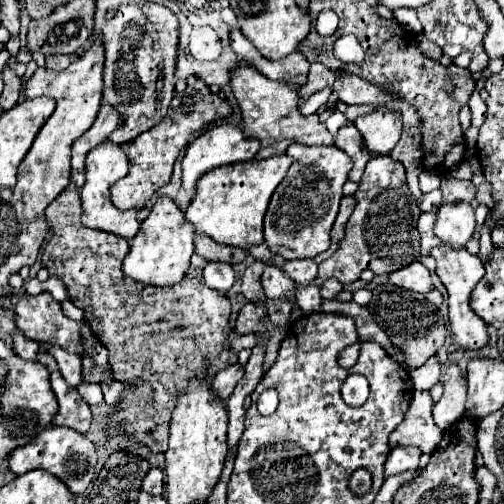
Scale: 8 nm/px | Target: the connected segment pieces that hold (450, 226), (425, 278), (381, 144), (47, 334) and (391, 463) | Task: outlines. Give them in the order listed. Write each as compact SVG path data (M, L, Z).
M457 202L457 204L443 204L439 208L435 234L443 242L461 248L467 244L473 232L475 232L475 210L471 208L471 204Z
M419 260L409 264L407 268L401 268L401 270L393 272L389 276L389 280L395 286L403 286L403 288L409 288L409 290L421 292L421 294L427 294L427 292L431 292L435 288L429 270Z
M373 110L355 120L357 130L363 134L365 146L379 154L389 154L401 138L401 112L399 110Z
M49 292L37 296L23 294L15 306L17 328L35 342L59 344L69 352L81 352L83 344L77 336L81 322L67 318L61 312L61 304L51 298Z
M403 446L403 448L395 448L389 452L387 462L385 462L385 476L393 476L393 474L401 474L401 472L415 472L419 468L419 458L421 458L421 450L417 446Z

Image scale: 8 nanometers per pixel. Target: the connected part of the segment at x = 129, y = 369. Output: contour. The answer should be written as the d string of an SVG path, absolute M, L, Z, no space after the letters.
M75 184L53 200L47 208L47 222L53 230L53 238L43 250L43 266L51 276L59 278L71 296L71 302L85 312L85 324L97 336L97 340L109 350L109 364L113 370L113 378L125 384L125 392L121 394L117 406L111 410L105 420L105 428L115 434L133 436L135 442L147 446L151 452L159 454L167 448L169 436L169 412L175 408L179 392L187 386L187 380L195 366L203 368L211 360L217 360L217 372L237 362L237 354L229 348L229 334L233 328L229 326L231 302L225 294L211 290L203 280L201 268L191 268L179 284L173 286L151 286L127 278L121 272L123 258L129 252L129 242L121 236L89 230L81 224L81 200Z

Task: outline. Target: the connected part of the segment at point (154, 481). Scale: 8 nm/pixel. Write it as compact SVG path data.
M151 468L143 480L143 490L149 494L161 494L163 492L163 472L157 468Z

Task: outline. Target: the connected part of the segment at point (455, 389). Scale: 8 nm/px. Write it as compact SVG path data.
M451 364L443 370L441 382L443 382L445 392L441 400L433 406L433 418L439 428L447 430L451 424L455 424L465 414L467 382L457 364Z

